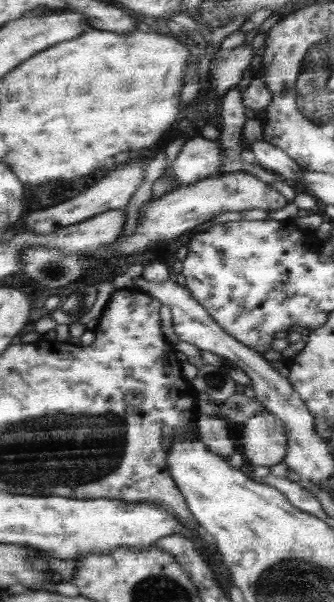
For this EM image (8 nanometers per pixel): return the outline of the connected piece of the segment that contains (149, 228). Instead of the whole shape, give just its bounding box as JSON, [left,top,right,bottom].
[112,171,290,256]

